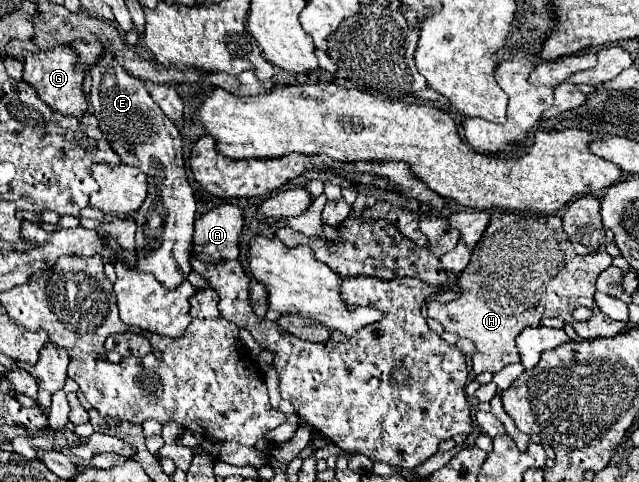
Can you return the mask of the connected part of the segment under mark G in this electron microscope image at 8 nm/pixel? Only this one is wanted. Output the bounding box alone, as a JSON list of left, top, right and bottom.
[24,46,88,116]

